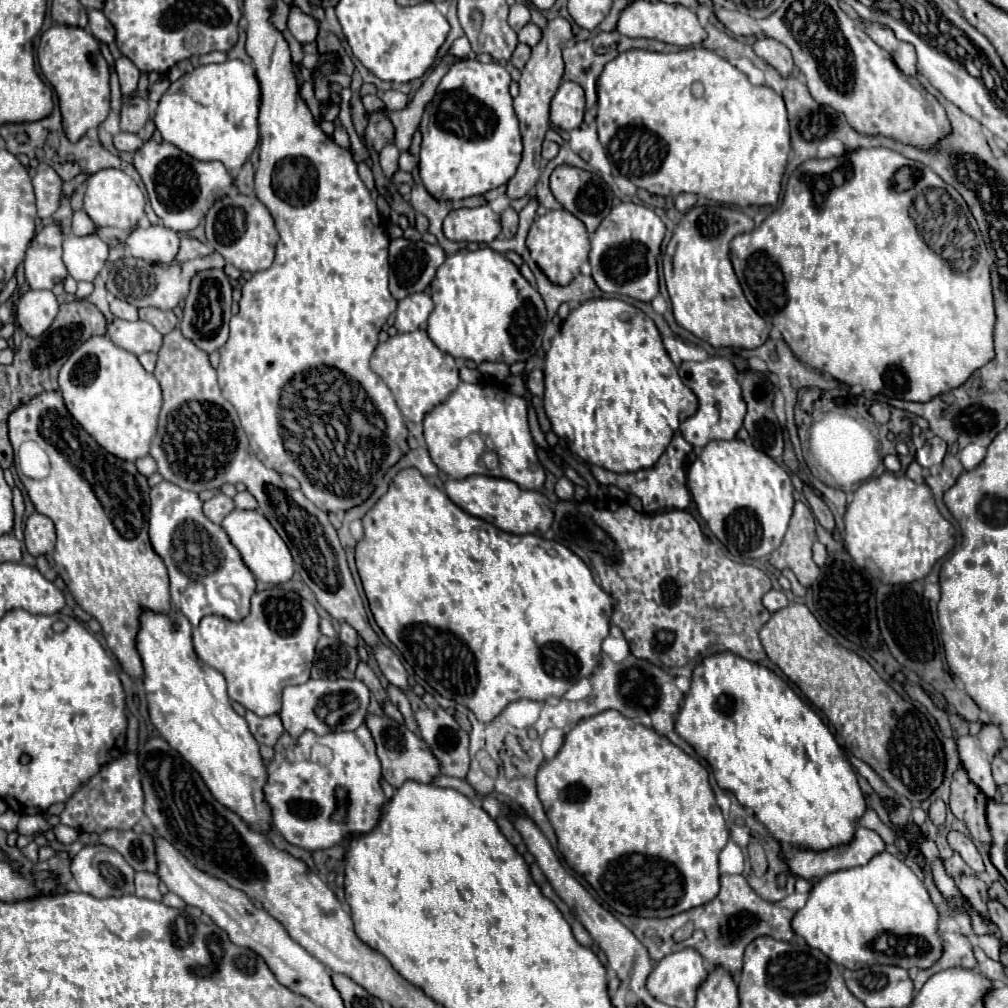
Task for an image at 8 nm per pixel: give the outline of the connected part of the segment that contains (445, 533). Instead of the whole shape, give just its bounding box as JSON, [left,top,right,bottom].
[356,468,614,722]

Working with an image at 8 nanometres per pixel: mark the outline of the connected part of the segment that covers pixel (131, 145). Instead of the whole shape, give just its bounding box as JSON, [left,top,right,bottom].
[114,132,144,152]

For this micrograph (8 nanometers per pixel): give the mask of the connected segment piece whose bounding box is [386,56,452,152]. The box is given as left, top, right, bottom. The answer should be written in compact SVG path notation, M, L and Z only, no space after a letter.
M444 56L442 64L424 80L424 84L420 86L420 90L414 94L412 102L400 110L400 112L386 112L388 118L392 120L394 128L396 128L396 136L394 136L394 144L396 148L402 152L402 150L408 150L410 148L410 142L412 142L412 134L416 132L418 124L420 124L420 118L422 118L422 112L426 108L426 104L434 98L434 92L442 80L442 76L448 72L448 66L452 64L452 58L450 56Z

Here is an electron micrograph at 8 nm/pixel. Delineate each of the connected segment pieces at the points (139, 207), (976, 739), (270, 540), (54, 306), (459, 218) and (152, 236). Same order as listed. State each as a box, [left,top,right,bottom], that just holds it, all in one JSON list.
[[84,168,144,230],[958,724,1006,798],[222,510,294,584],[18,290,58,338],[444,206,500,244],[128,226,180,264]]

